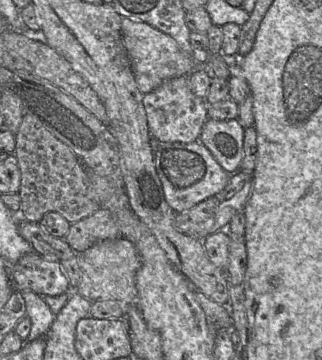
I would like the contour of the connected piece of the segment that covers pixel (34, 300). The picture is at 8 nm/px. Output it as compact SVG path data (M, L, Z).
M18 291L22 294L26 304L26 315L31 320L31 330L25 342L33 341L40 337L45 337L50 330L55 315L49 306L42 299L41 295L31 291Z

